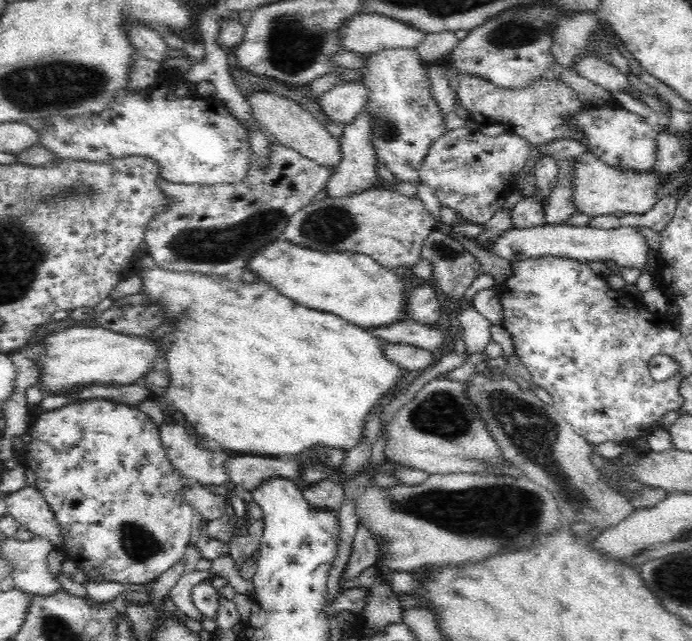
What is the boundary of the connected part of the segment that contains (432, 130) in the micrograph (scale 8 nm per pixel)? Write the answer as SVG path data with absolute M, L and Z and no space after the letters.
M386 48L382 52L366 55L366 64L359 70L362 72L360 81L369 90L367 103L362 107L362 111L369 112L373 118L371 143L376 151L377 160L391 170L396 180L421 182L419 168L430 145L449 131L446 128L446 117L440 111L436 99L432 97L429 64L422 61L417 48Z

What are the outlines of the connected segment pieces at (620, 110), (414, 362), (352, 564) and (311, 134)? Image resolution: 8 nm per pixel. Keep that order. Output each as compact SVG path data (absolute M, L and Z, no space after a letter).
M614 98L601 107L592 106L576 113L569 120L569 124L583 134L579 141L602 162L620 170L637 172L653 170L656 162L657 132L646 123L644 117L626 110Z
M388 343L383 351L388 360L406 371L423 371L436 364L432 351L411 344Z
M359 520L352 554L350 554L348 564L342 572L341 579L344 581L353 579L365 568L375 565L379 553L376 537L364 526L364 522Z
M259 91L246 97L254 118L259 120L261 126L275 138L276 142L310 157L319 165L330 167L332 174L337 171L337 166L342 160L339 139L330 135L325 125L320 123L310 112L304 110L296 101L274 92Z

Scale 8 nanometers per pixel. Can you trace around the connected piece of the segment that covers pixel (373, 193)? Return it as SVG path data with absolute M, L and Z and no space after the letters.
M381 186L346 198L315 200L295 212L282 238L322 252L346 252L371 256L386 268L410 268L421 260L424 239L436 229L434 217L417 198Z

